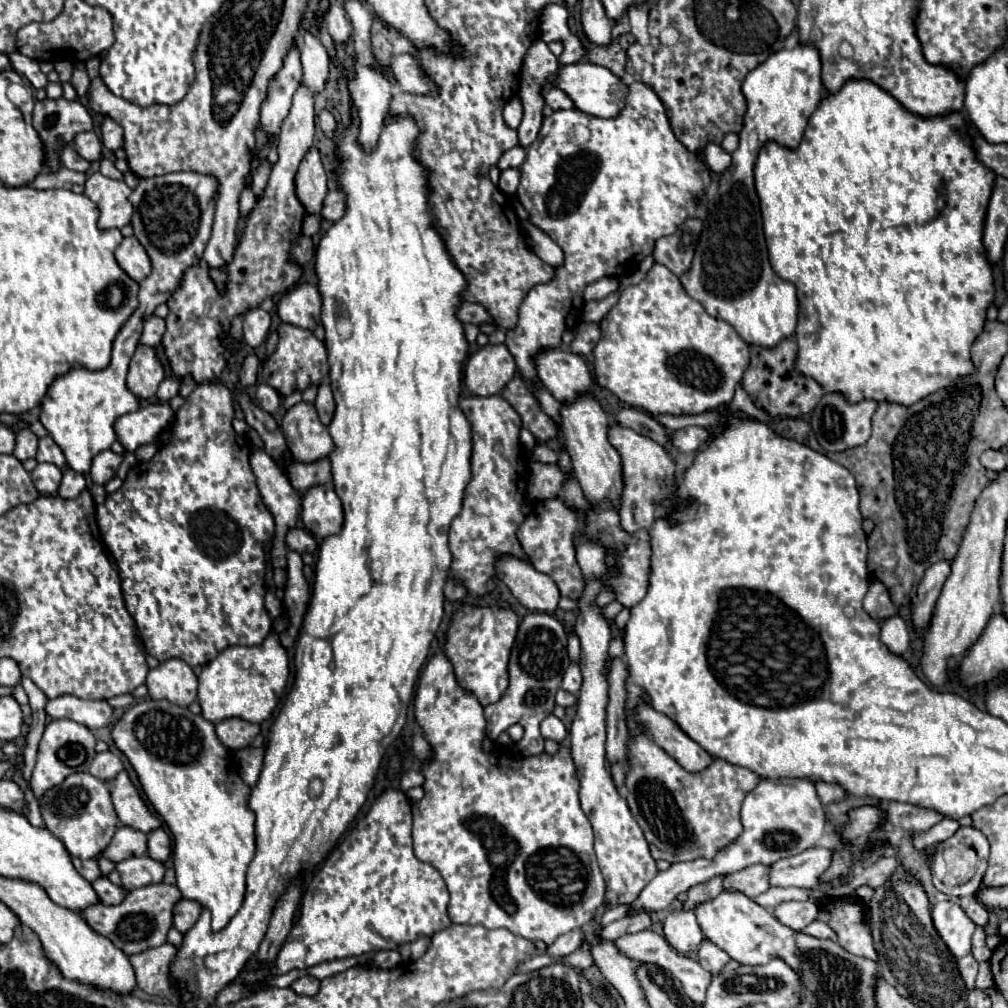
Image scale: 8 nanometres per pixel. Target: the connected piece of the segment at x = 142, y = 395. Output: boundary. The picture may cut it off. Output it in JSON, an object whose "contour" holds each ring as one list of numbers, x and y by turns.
{"contour":[[139,345,127,373,127,389,139,399,149,399,151,395,155,395,157,385,161,383,163,377,165,371,155,355,155,349]]}

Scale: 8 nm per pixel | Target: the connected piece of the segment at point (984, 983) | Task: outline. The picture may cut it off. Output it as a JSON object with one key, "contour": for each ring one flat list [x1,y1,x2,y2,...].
{"contour":[[981,963,979,965,979,975,977,975,977,983,975,983,979,989,987,989,987,987,993,987,993,975,991,975,991,967,989,963]]}

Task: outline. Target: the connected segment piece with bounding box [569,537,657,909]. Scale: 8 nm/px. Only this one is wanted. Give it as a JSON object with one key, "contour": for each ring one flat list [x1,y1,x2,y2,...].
{"contour":[[585,537,575,539,577,547,577,561,587,577,585,593,579,599,579,617,575,621,575,633,581,639,581,673,583,673,583,687,579,693,579,709,577,717,571,725,571,755,577,767,577,777,581,781,579,799,583,813,593,825,595,831,595,855,599,861,599,869,605,877,605,905,607,909,629,905,637,899,641,889,657,875,655,859,651,857,649,843,643,837,641,827,635,823,625,797,615,787,611,773,605,767,605,707,607,707,607,679,603,673,607,647,611,641,609,621,601,617,601,609,593,607,593,599,601,589,599,577,607,571,605,569,605,549,597,543,587,541]]}

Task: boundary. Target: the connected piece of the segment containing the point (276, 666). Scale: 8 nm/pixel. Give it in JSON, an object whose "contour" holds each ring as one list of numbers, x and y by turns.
{"contour":[[271,633,261,645,255,647,227,647,213,661,203,665,203,671,199,675,197,701,201,705,201,715,211,723,219,723,227,717,263,723,271,717,273,709,277,707,287,679,289,659,275,633]]}

